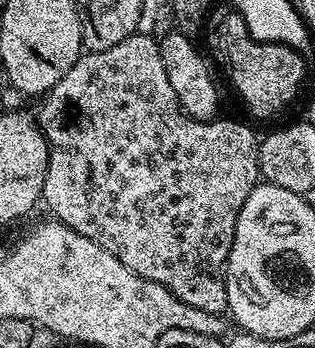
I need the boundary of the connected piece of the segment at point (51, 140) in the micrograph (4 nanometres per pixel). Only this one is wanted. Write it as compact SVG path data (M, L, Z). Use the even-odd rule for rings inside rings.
M134 34L123 38L119 46L111 46L98 52L86 51L59 78L59 82L51 91L44 93L41 104L39 123L45 141L49 143L49 161L47 162L47 178L43 182L43 204L50 208L52 215L71 230L91 238L103 250L115 254L127 270L136 276L142 276L161 286L167 286L175 298L187 302L187 306L195 306L195 310L207 310L218 314L229 307L227 290L225 289L225 263L231 250L231 242L235 234L235 222L239 218L239 210L243 202L247 202L247 194L259 183L261 163L257 157L259 136L256 136L245 124L237 120L196 120L191 118L179 106L179 98L175 98L175 90L171 90L171 82L167 82L167 70L163 70L161 45L149 34Z

